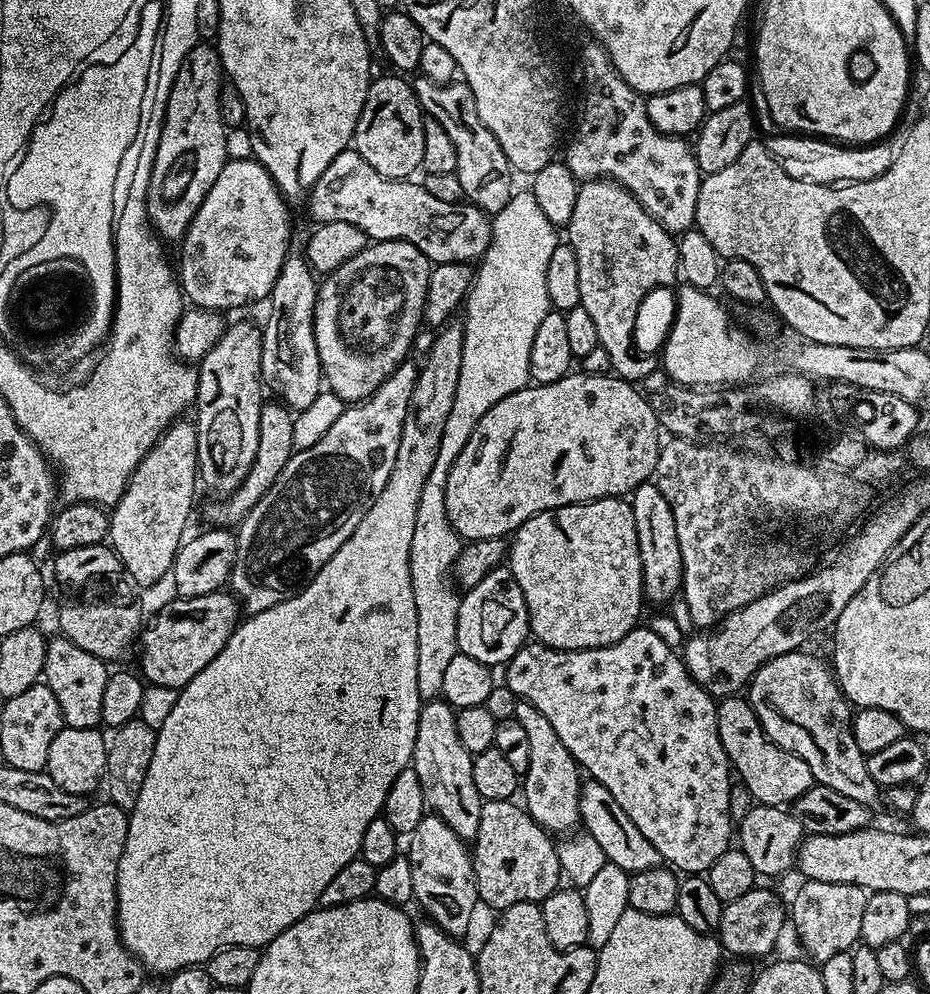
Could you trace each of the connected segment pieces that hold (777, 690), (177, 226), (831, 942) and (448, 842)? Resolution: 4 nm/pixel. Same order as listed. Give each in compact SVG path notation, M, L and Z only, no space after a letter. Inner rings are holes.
M808 650L770 658L770 662L752 675L746 699L764 735L790 754L802 758L802 762L810 766L815 783L830 786L830 790L838 790L838 794L846 794L846 798L854 798L854 802L875 805L875 800L881 799L882 789L870 778L865 754L858 750L858 742L854 742L853 709L844 699L835 671L825 661L824 664Z
M198 42L186 54L175 69L176 77L168 88L168 101L164 104L164 121L158 124L160 137L156 143L156 153L152 163L152 173L148 183L148 219L161 241L183 241L188 223L198 214L198 206L206 198L210 186L222 174L222 166L229 159L226 150L227 131L218 110L218 94L222 83L220 53L211 43Z
M804 880L801 885L792 904L790 900L790 924L796 927L796 936L809 952L807 955L813 961L823 962L826 958L834 958L834 954L849 951L860 940L862 914L866 910L869 893L842 882Z
M425 814L407 840L406 855L414 874L415 903L420 903L428 915L425 917L448 936L464 938L472 924L472 911L478 905L469 845L435 814Z

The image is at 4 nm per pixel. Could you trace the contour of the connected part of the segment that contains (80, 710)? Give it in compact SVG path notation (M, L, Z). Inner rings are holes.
M53 635L48 640L46 662L44 663L43 683L58 698L58 706L64 715L64 723L70 728L100 728L102 721L102 694L106 691L106 682L110 668L105 661L94 654L86 654L82 646L74 646L66 637Z

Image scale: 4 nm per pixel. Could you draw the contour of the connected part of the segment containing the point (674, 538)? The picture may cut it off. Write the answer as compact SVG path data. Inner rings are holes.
M655 482L640 484L630 493L630 503L634 514L634 526L638 530L638 550L642 558L644 594L649 601L664 604L672 595L681 591L684 582L682 550L678 546L678 530L674 526L674 514L670 502L662 498Z

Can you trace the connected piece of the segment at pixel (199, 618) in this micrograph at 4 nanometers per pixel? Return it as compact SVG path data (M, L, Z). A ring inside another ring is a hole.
M228 590L172 598L149 624L147 621L143 625L138 637L139 671L143 679L149 685L157 684L160 688L179 690L186 687L194 674L210 666L212 659L224 649L241 616L242 609L236 597Z

